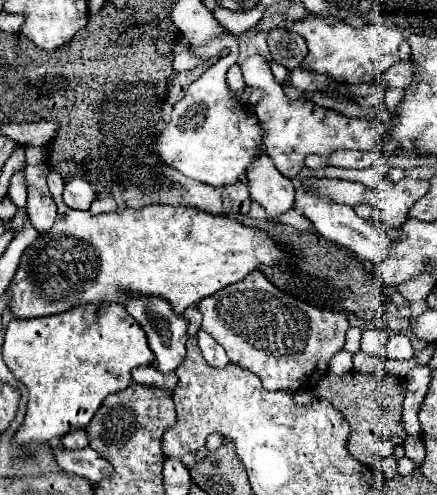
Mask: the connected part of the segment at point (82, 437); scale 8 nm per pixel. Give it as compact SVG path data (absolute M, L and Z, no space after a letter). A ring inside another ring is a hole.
M74 430L70 434L66 434L62 438L62 446L66 450L80 450L80 448L86 448L88 446L88 438L86 438L86 432L84 430Z

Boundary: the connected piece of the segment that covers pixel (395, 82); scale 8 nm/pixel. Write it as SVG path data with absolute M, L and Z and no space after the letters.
M400 60L396 66L392 66L386 74L378 76L376 82L382 82L384 88L392 88L392 86L398 86L398 88L406 88L410 82L412 82L412 64L410 60Z

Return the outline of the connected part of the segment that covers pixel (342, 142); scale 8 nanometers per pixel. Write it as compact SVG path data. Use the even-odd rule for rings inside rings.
M258 54L248 56L240 64L240 68L242 68L242 76L244 76L246 86L260 88L264 92L264 96L256 102L254 112L264 122L266 154L274 160L276 168L293 181L294 186L297 187L296 176L304 167L304 159L310 154L328 154L328 152L352 148L352 138L356 138L356 140L376 140L378 148L382 148L382 140L384 140L384 134L386 134L382 122L378 122L378 120L356 120L356 122L352 122L346 116L338 114L336 110L322 108L322 106L318 106L310 100L304 100L304 102L288 100L282 86L274 80L266 58L262 58Z

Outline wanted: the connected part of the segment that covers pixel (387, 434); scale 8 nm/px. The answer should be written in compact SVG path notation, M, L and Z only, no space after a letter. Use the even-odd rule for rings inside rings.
M376 370L372 374L362 372L346 372L342 376L328 372L318 386L314 388L314 396L318 400L328 400L332 406L336 406L344 418L350 422L350 440L348 440L348 452L362 464L372 464L372 446L390 440L394 444L404 444L408 438L402 422L402 402L406 398L406 380L400 376L392 376L386 370Z

